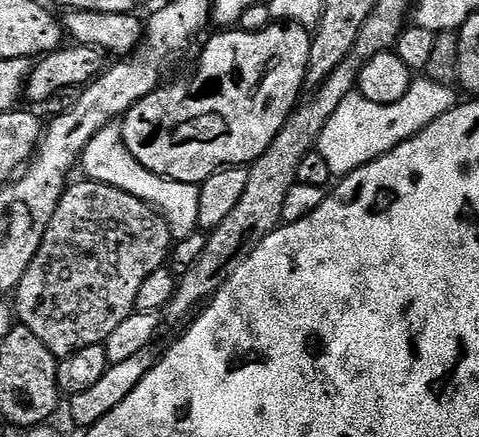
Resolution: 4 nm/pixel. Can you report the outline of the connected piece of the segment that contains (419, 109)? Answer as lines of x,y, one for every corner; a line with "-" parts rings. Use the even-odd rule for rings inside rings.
419,77
412,82
401,101
389,105
374,103
358,93
345,96
341,105
337,105
337,113
329,117
317,144
317,150
321,157
325,157
332,176
352,175
357,168
389,153
406,139
424,131
430,123
437,121
437,117
449,113
457,103
451,90
448,84

